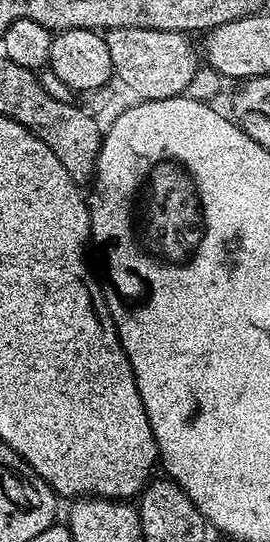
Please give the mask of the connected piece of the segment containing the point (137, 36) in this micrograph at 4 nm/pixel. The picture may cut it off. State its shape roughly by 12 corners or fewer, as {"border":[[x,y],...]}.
{"border":[[103,34],[115,78],[139,100],[181,96],[200,66],[182,34]]}

